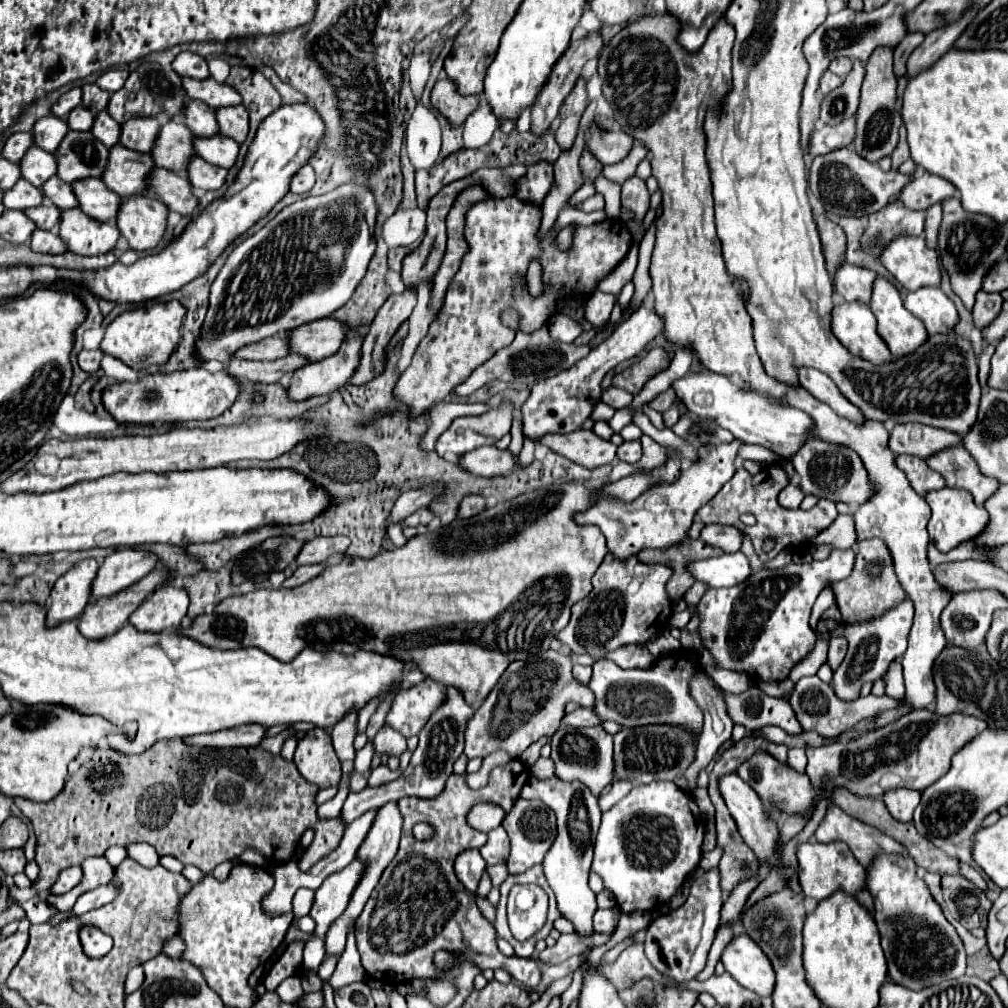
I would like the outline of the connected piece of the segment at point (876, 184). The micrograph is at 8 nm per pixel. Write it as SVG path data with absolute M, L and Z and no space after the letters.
M836 149L828 155L818 155L808 169L810 193L816 195L828 213L842 217L862 217L884 209L888 203L896 201L902 189L912 181L914 175L904 175L900 171L882 171L878 163L870 163L860 157L854 149Z

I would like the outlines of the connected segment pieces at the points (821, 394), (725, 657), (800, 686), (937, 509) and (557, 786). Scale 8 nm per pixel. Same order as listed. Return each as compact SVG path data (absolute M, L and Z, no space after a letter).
M800 367L798 369L798 381L804 389L808 389L816 399L828 403L838 415L842 417L850 417L852 421L862 421L864 415L854 409L854 405L840 393L840 389L834 385L834 381L820 373L818 369L808 369L808 367Z
M832 549L828 559L814 563L790 563L782 569L760 569L746 581L728 589L708 589L698 603L704 647L720 667L744 671L758 679L786 679L790 669L814 647L816 635L808 619L818 593L826 583L846 579L852 573L856 553Z
M812 675L812 677L802 677L796 685L794 685L794 691L788 699L788 703L792 705L794 713L796 713L796 719L798 723L802 725L804 731L816 731L820 733L822 737L836 737L840 735L842 731L854 727L860 719L864 717L870 717L870 715L878 715L882 711L888 711L888 709L896 709L900 705L898 699L890 699L890 697L876 697L876 695L868 695L868 697L860 697L858 701L840 701L836 695L834 695L834 689L832 685L824 683L818 679L818 675Z
M944 487L942 491L930 491L926 495L926 501L928 501L930 509L932 509L932 517L930 517L930 523L928 523L930 541L942 553L948 553L950 549L958 547L964 541L976 539L978 535L984 533L984 529L988 525L988 511L984 507L974 505L970 493L964 493L962 489Z
M530 777L520 793L522 799L540 799L550 809L554 809L558 819L558 837L550 849L550 853L544 859L544 875L548 879L550 889L556 895L558 911L564 919L568 919L574 925L576 935L590 937L594 935L592 927L592 915L596 913L596 895L588 887L588 873L592 865L592 853L594 853L594 841L600 827L602 812L598 802L595 802L590 789L586 789L582 783L564 783L556 777L548 779L536 779Z

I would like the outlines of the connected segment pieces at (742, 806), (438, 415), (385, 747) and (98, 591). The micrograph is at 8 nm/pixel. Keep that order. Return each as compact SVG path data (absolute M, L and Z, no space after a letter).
M728 773L724 777L718 779L718 789L720 795L726 803L726 807L730 809L730 815L734 817L738 831L742 835L742 839L752 847L752 851L756 853L758 861L770 861L774 865L774 869L780 865L780 853L776 853L776 841L778 841L778 825L768 817L766 807L762 803L762 799L758 797L758 793L754 793L754 789L750 789L750 785L746 785L736 773Z
M438 403L436 409L430 411L430 427L424 431L424 439L430 447L430 451L434 449L434 443L438 439L438 435L442 435L442 431L446 427L450 427L450 423L460 417L460 415L480 415L486 413L488 407L484 403L476 403L476 405L460 405L460 403Z
M386 725L374 737L374 747L376 747L378 755L384 755L384 753L400 755L406 751L406 737L402 737L402 733L396 733L394 729L390 729Z
M118 549L108 555L94 579L92 595L94 597L110 597L146 577L158 565L158 555L142 549Z

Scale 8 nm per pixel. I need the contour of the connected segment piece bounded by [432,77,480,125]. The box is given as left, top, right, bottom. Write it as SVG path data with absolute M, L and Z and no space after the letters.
M448 77L440 79L432 89L432 105L452 123L462 125L468 115L472 115L478 109L478 95L460 95L456 89L456 83Z

